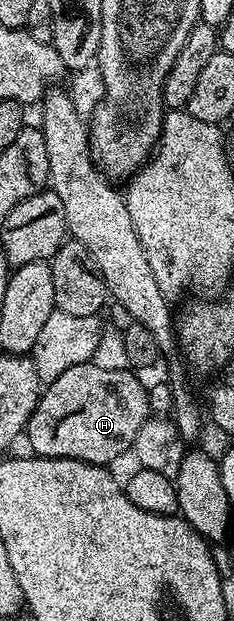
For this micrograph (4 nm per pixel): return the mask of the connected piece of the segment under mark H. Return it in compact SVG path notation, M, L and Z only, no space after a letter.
M93 362L64 369L64 373L39 394L36 409L26 422L24 439L30 442L34 450L31 452L44 459L79 459L85 463L107 465L120 453L131 450L140 425L152 415L147 384L142 384L133 374L137 375L130 369L100 369Z

